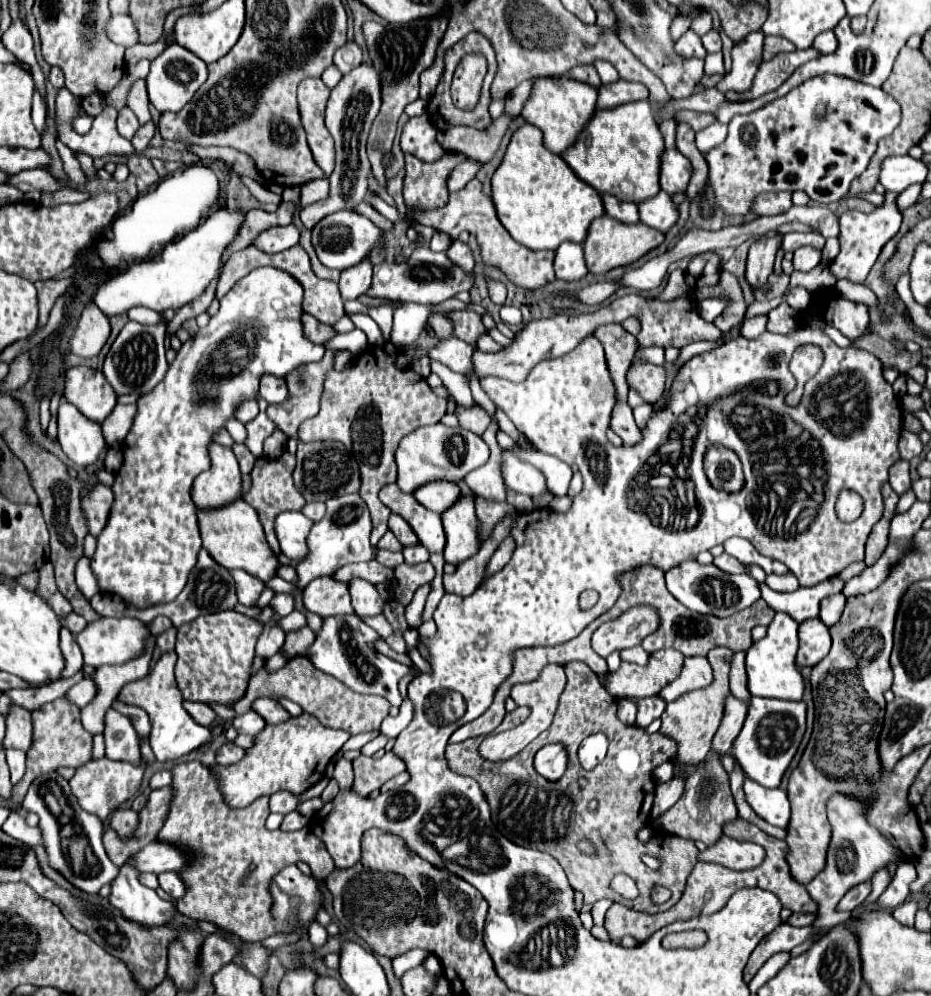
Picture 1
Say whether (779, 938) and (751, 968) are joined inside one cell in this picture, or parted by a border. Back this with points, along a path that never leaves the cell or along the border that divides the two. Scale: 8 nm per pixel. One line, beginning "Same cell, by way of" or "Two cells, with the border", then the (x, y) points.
Same cell, by way of (760, 949)

